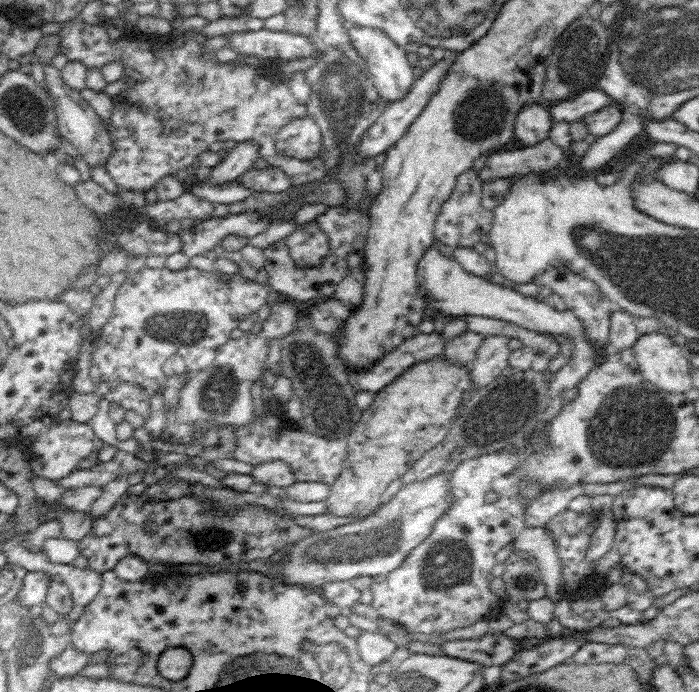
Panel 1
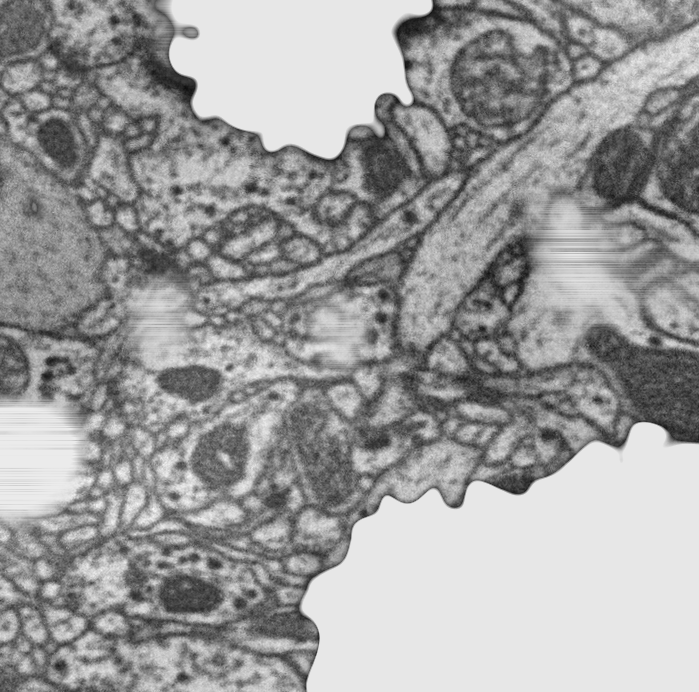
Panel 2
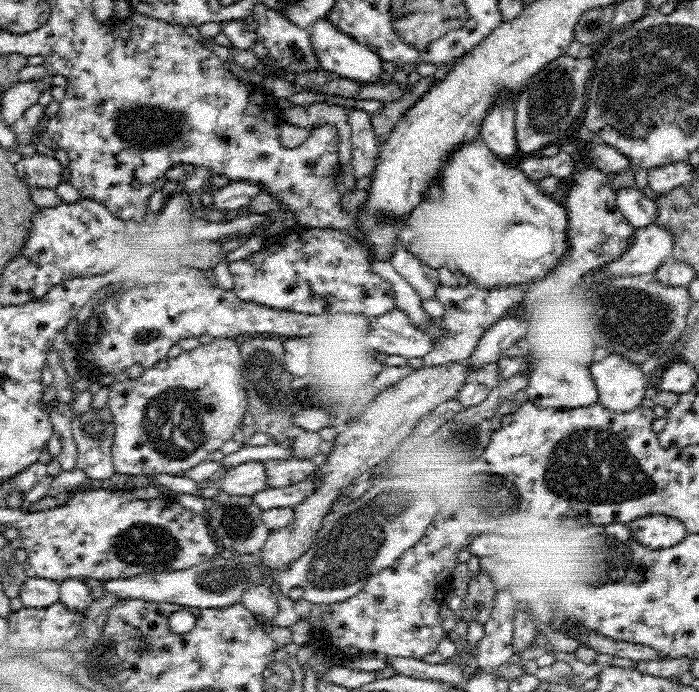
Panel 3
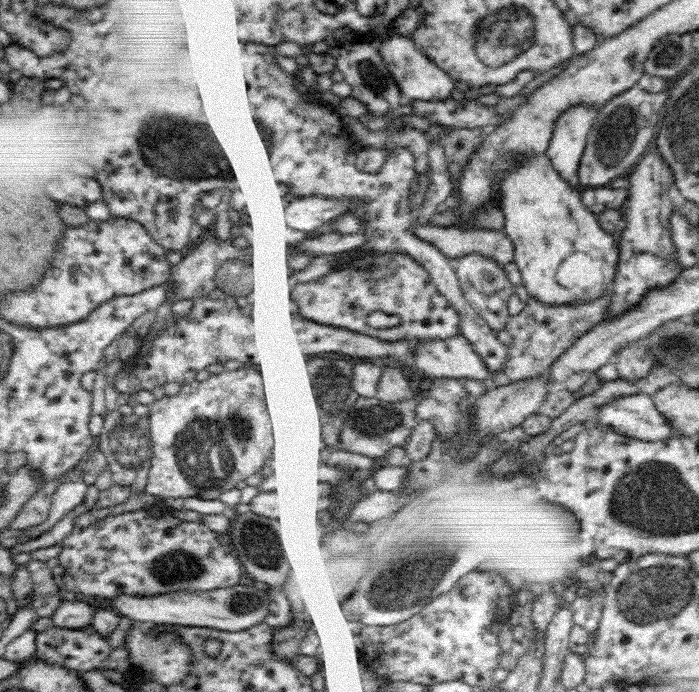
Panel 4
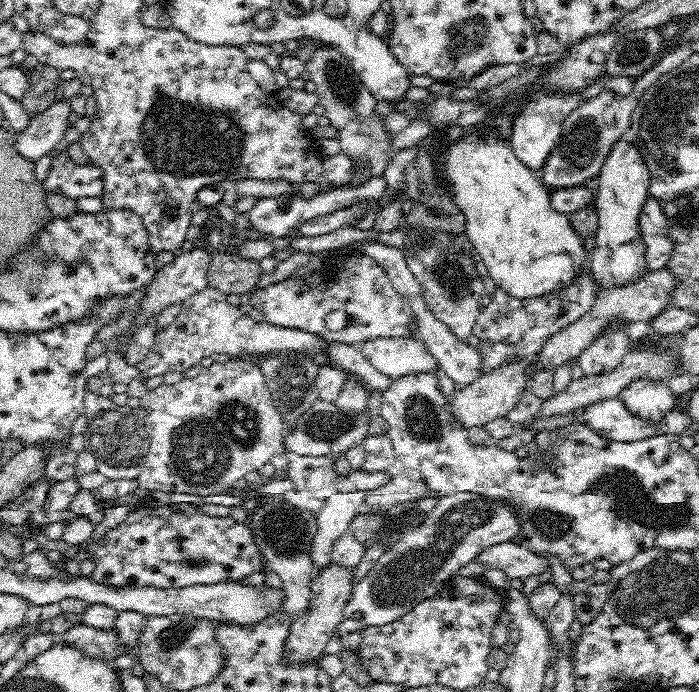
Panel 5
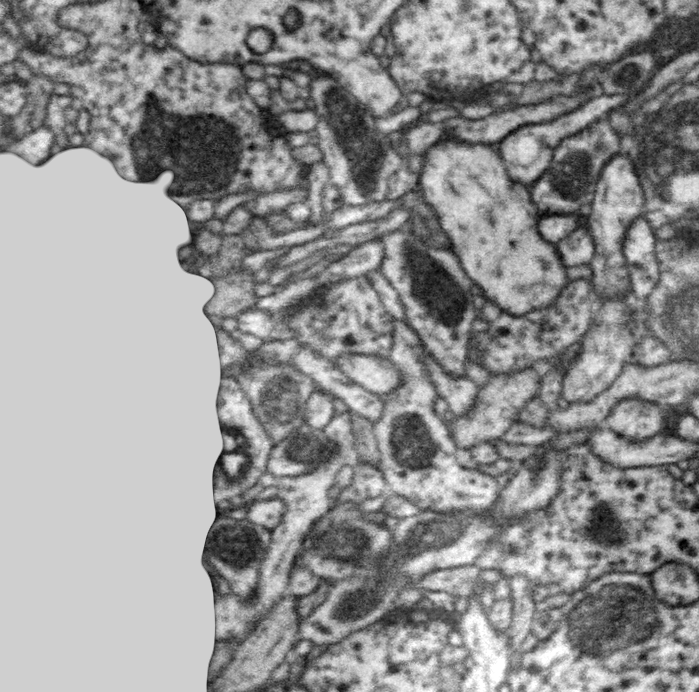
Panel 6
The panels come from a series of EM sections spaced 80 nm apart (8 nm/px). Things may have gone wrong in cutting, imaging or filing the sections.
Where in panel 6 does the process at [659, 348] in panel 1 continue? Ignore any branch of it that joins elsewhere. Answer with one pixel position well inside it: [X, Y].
[634, 418]

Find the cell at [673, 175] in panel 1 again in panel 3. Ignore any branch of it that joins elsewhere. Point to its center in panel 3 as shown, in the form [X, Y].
[637, 207]

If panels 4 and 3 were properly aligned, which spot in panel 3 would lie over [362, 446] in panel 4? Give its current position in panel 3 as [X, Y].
[295, 422]

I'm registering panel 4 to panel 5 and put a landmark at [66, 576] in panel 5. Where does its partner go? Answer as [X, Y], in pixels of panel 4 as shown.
[44, 577]

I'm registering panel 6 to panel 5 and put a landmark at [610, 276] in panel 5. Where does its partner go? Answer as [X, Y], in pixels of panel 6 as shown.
[602, 306]

